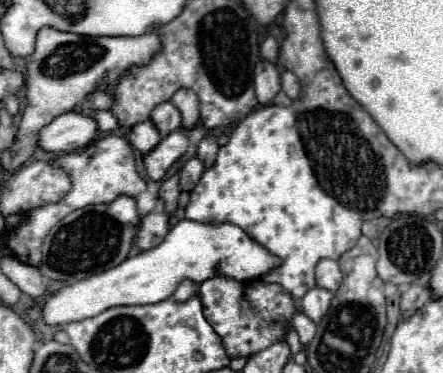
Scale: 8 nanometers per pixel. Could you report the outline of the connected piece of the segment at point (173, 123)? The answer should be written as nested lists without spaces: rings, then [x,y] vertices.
[[[162,102],[158,104],[152,114],[150,114],[150,120],[152,124],[156,124],[156,130],[160,132],[160,136],[168,136],[170,132],[174,132],[176,128],[180,128],[180,122],[182,122],[182,116],[178,112],[178,108],[172,104],[172,102]]]

